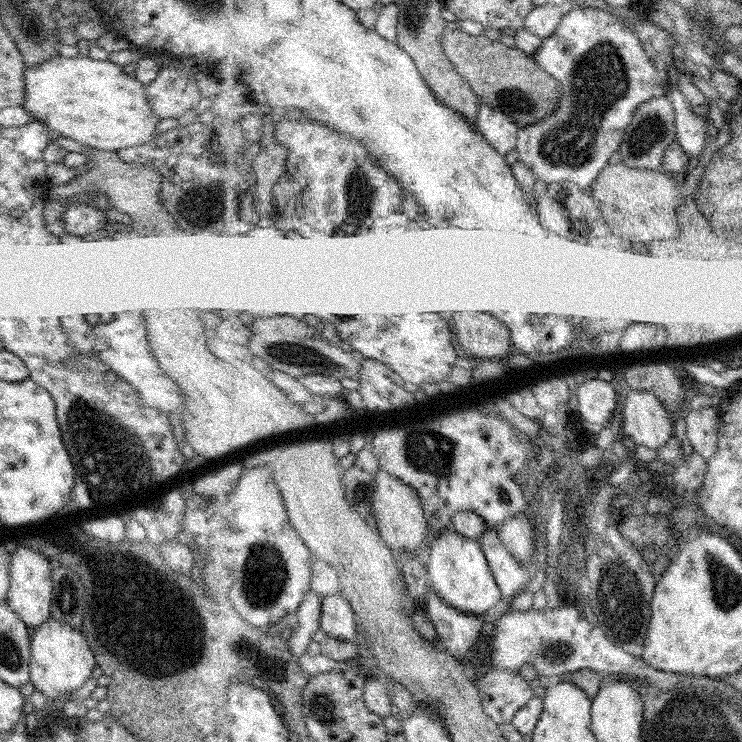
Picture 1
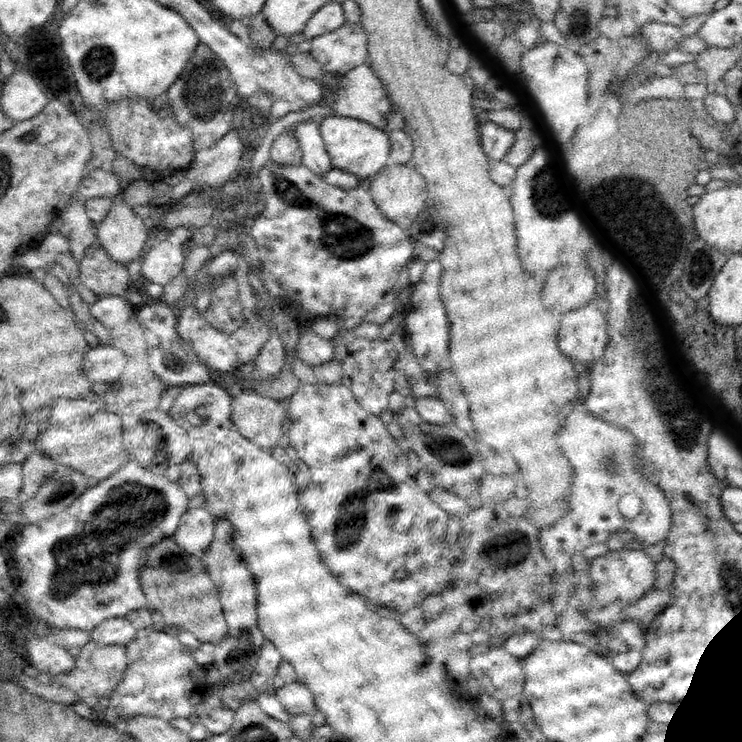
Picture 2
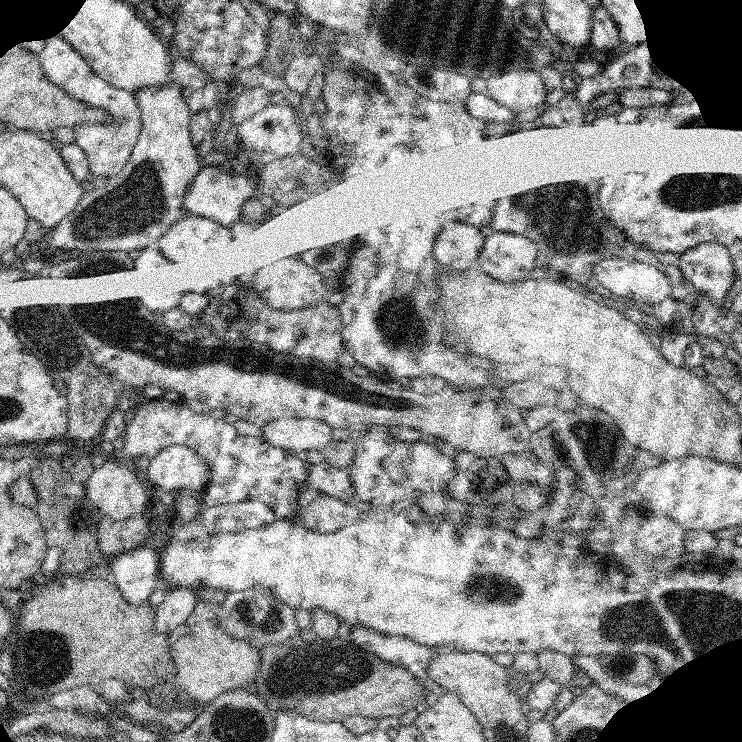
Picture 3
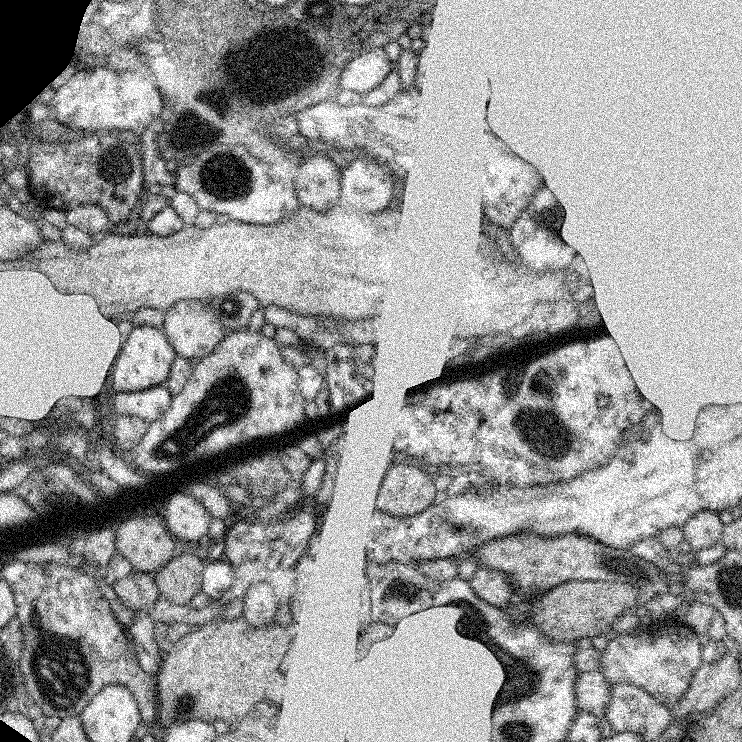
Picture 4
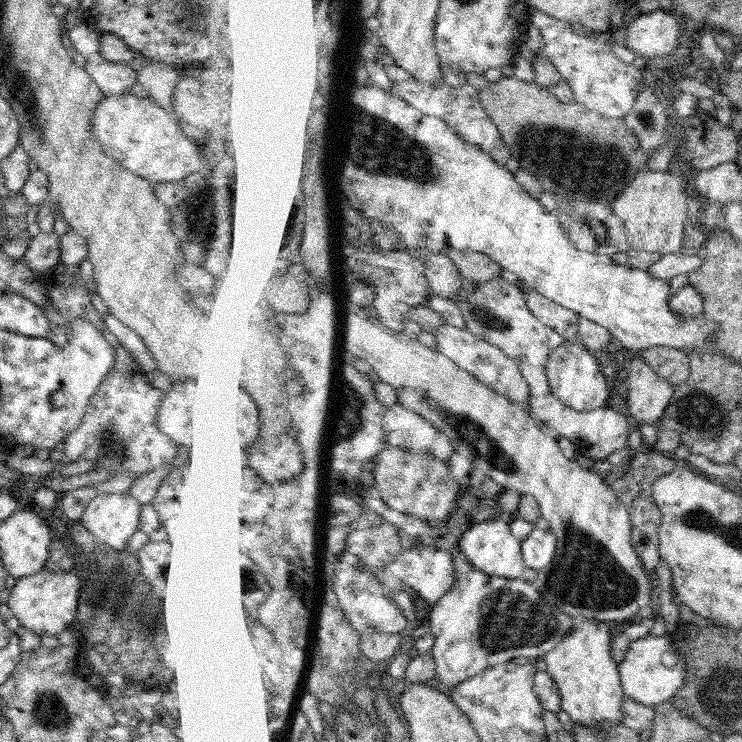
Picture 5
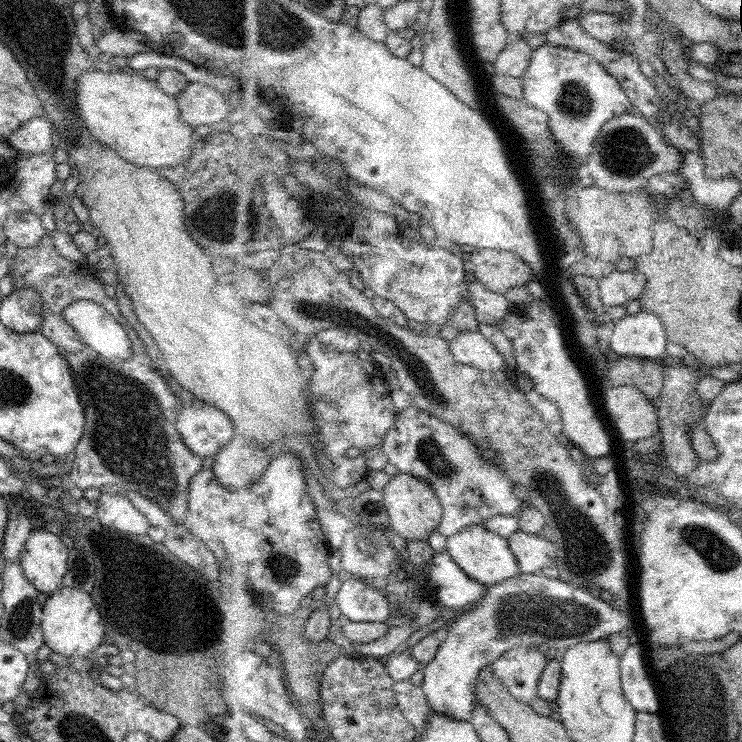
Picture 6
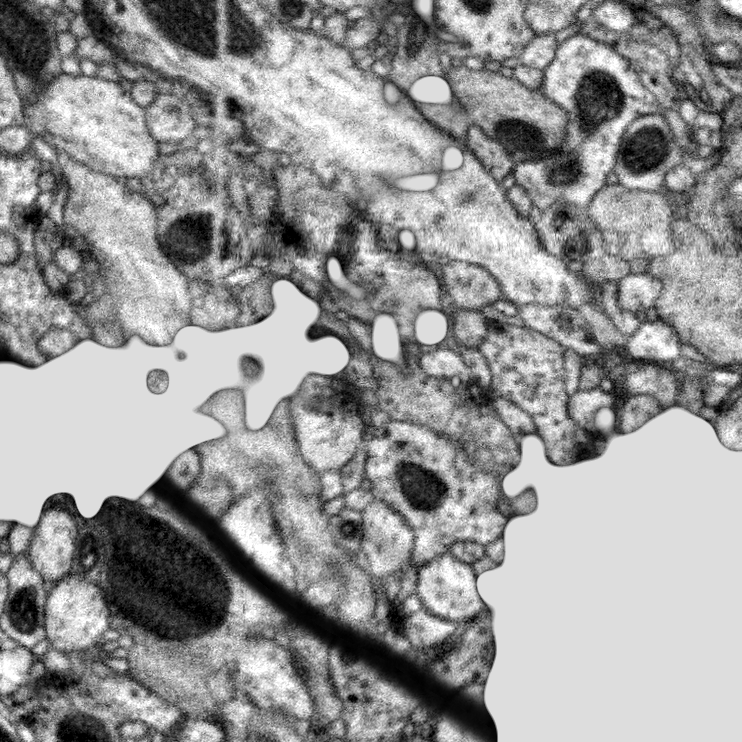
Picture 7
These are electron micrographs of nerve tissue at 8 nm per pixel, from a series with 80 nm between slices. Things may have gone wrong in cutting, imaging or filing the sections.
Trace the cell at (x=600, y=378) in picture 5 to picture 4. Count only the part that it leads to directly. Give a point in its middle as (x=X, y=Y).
(x=184, y=519)

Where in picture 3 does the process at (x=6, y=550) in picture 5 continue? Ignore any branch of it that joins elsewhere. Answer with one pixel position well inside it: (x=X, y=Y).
(x=568, y=17)

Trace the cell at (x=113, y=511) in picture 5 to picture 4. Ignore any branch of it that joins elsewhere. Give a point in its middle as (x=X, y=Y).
(x=366, y=71)

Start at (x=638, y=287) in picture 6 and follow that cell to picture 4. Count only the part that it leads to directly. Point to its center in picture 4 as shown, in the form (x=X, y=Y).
(x=258, y=604)

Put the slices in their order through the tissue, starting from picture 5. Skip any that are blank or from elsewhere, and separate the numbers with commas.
5, 3, 6, 7, 1, 2, 4

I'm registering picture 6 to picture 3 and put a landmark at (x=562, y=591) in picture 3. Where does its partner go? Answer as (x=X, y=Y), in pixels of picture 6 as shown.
(x=332, y=96)

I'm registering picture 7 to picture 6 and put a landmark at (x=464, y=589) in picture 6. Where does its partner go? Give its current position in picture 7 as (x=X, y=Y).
(x=425, y=624)

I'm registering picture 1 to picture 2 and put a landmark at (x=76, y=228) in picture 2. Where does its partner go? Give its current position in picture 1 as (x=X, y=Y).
(x=693, y=422)

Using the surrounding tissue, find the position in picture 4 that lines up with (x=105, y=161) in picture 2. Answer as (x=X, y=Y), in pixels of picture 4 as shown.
(x=78, y=540)

